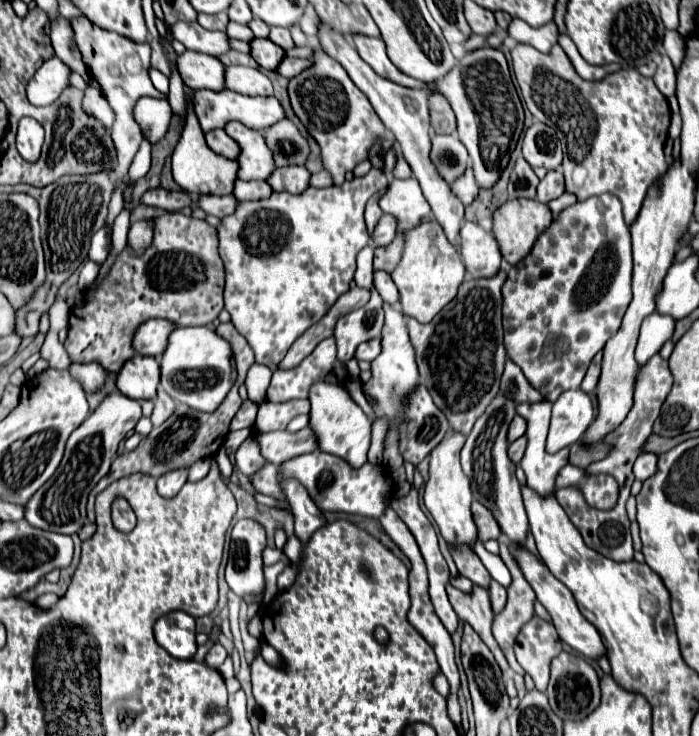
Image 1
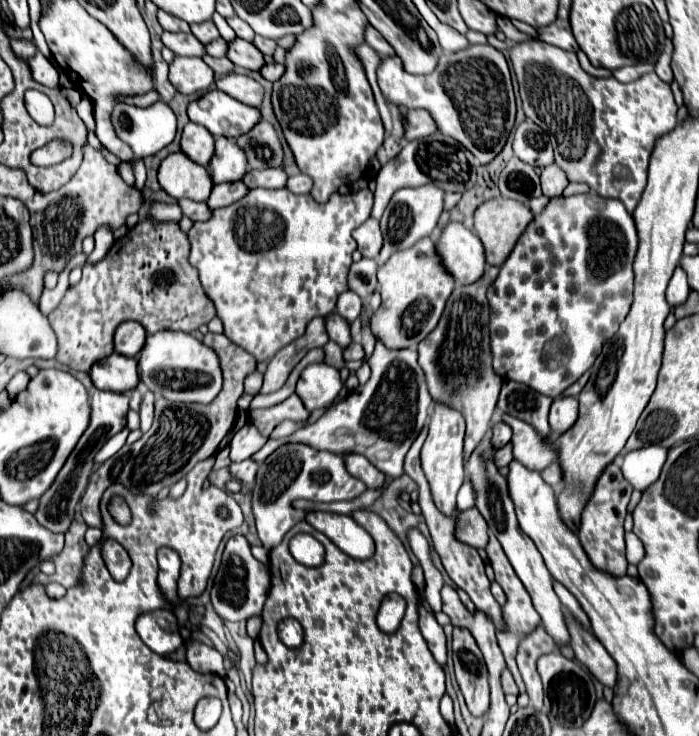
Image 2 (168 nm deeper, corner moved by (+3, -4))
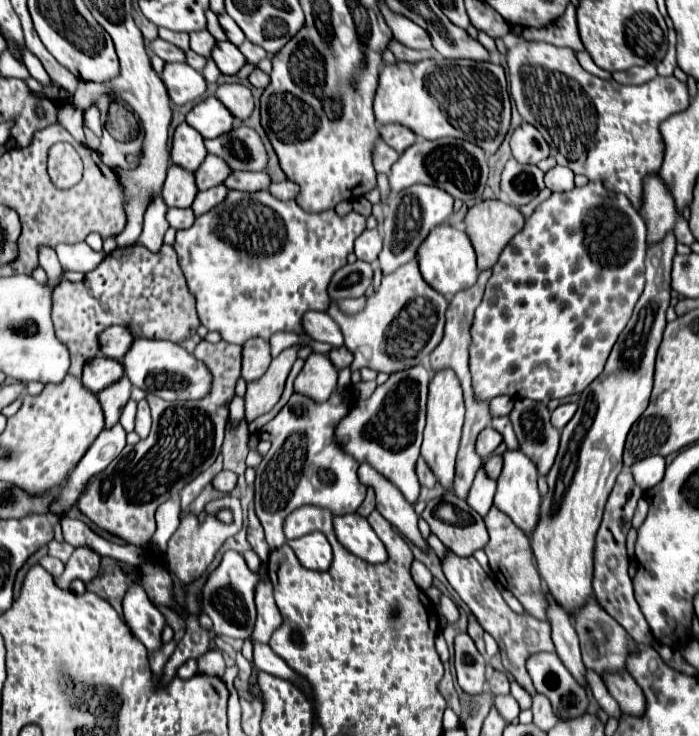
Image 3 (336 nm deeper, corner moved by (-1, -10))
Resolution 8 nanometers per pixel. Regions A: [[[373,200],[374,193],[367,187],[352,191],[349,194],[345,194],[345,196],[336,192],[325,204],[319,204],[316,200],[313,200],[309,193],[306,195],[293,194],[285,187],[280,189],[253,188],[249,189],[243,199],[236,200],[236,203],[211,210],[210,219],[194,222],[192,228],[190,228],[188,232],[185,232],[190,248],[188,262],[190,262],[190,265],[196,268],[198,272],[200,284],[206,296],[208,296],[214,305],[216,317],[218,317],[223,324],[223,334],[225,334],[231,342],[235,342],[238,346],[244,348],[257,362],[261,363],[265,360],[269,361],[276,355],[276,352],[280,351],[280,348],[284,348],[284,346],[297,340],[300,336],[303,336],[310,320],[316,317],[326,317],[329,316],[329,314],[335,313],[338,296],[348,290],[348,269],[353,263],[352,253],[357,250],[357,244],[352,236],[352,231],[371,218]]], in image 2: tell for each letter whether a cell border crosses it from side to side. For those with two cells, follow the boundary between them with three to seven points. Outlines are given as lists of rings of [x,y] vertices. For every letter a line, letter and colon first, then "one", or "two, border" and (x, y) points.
A: one

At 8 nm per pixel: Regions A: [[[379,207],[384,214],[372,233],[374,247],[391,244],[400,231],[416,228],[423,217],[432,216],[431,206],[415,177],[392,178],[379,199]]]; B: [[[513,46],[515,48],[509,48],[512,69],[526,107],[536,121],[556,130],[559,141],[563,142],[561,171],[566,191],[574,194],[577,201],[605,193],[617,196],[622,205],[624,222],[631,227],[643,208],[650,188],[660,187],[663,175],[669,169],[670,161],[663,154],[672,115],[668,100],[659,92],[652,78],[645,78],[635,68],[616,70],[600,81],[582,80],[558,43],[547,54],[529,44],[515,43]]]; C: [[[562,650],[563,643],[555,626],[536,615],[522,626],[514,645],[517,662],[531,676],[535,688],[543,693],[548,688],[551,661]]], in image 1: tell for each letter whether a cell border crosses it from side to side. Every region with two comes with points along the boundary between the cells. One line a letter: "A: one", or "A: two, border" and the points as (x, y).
A: two, border (384, 214), (391, 213), (395, 217), (399, 231)
B: one
C: one

